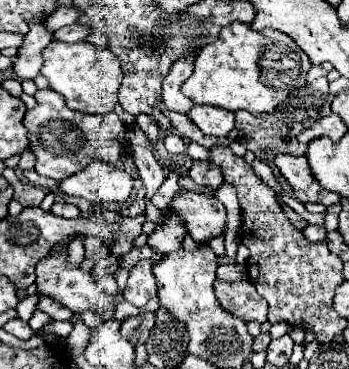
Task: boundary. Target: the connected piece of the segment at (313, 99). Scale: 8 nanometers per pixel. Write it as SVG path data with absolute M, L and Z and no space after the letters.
M317 78L311 84L305 84L303 88L299 88L297 92L291 92L291 96L287 96L273 112L269 114L249 114L245 110L237 110L235 112L235 120L237 120L237 132L239 138L237 142L241 142L247 150L255 152L255 156L263 162L273 162L273 158L277 154L291 154L291 156L301 156L307 152L305 144L297 142L297 132L303 132L305 128L309 128L315 120L319 120L321 116L327 116L331 112L331 92L329 92L329 82L327 78Z

